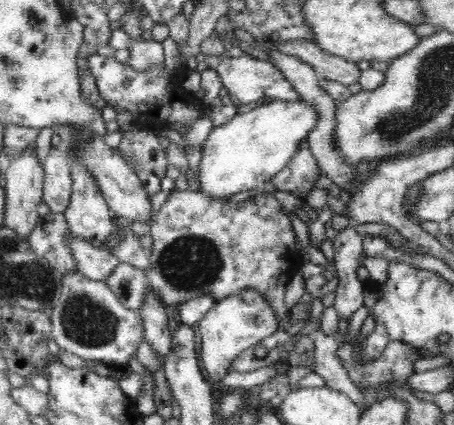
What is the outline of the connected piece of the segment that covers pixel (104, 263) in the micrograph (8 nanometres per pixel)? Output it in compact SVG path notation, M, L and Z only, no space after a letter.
M71 231L68 232L67 246L77 263L76 270L93 280L105 283L107 277L120 263L117 256L107 248L100 249L91 245L87 238L73 237Z

